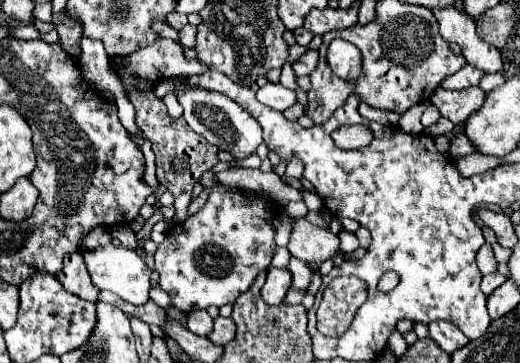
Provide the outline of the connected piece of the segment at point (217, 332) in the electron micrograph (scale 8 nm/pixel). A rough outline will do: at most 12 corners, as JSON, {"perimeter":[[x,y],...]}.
{"perimeter":[[215,318],[207,336],[215,346],[225,346],[235,336],[233,318]]}

